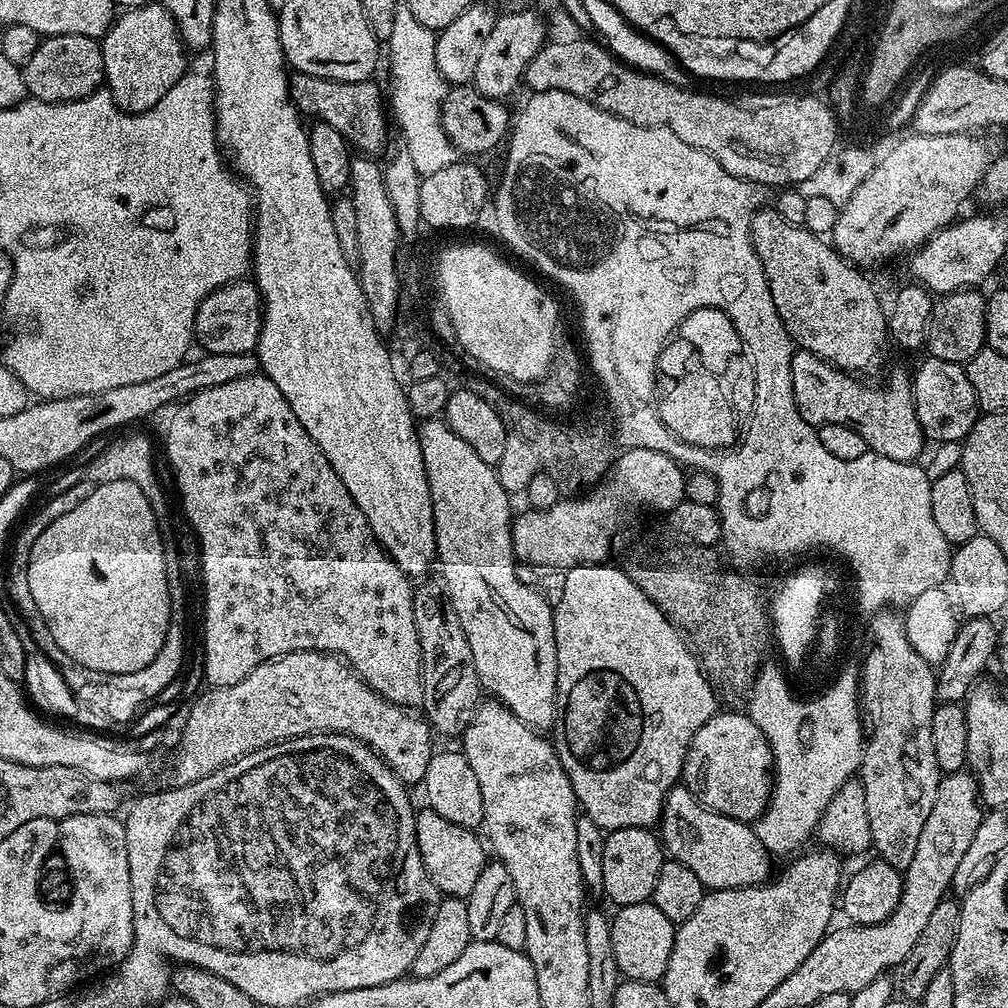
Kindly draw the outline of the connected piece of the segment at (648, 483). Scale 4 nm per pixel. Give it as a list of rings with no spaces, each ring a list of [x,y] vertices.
[[[630,448],[619,453],[615,463],[608,469],[598,484],[587,494],[575,498],[561,498],[557,504],[543,510],[524,510],[512,522],[512,551],[517,561],[526,564],[537,564],[567,570],[577,564],[598,564],[609,559],[612,552],[612,539],[616,531],[631,518],[632,512],[639,508],[653,508],[656,512],[667,514],[674,506],[685,499],[684,485],[686,483],[685,469],[666,454],[658,454],[658,450],[645,448]]]

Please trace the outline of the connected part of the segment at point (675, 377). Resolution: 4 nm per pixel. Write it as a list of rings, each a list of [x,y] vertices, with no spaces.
[[[681,338],[665,343],[656,360],[656,399],[664,425],[699,448],[727,450],[738,440],[736,412],[728,405],[716,378],[717,373],[703,364],[694,346]]]

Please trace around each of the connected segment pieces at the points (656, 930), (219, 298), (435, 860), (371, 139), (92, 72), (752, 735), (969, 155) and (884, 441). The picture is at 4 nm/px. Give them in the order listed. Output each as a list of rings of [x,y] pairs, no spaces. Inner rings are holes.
[[[651,902],[625,904],[615,909],[612,921],[614,958],[624,980],[637,980],[654,984],[663,981],[666,966],[670,962],[670,950],[674,950],[677,925],[672,923],[658,906]]]
[[[233,282],[225,284],[223,288],[217,288],[211,292],[198,306],[196,311],[196,327],[194,340],[197,345],[204,347],[205,353],[212,354],[242,354],[255,353],[256,344],[260,341],[260,326],[262,323],[262,301],[260,290],[252,282]]]
[[[430,807],[421,808],[416,814],[416,841],[418,842],[418,850],[422,854],[422,862],[426,866],[426,874],[430,874],[430,878],[434,882],[434,886],[444,896],[458,896],[466,898],[470,894],[470,890],[474,890],[474,882],[478,882],[478,874],[482,874],[486,863],[484,857],[484,848],[486,852],[486,844],[483,839],[476,837],[477,833],[471,828],[463,828],[454,822],[446,822],[446,818],[442,818],[442,814],[438,814]]]
[[[293,71],[288,78],[288,96],[297,112],[305,117],[316,116],[317,121],[334,126],[338,134],[347,138],[353,149],[364,154],[376,154],[388,128],[388,116],[384,113],[384,100],[380,88],[371,79],[362,82],[338,82],[311,76],[305,72]]]
[[[82,34],[43,37],[38,50],[34,50],[34,54],[30,54],[30,58],[22,65],[22,71],[31,99],[51,104],[80,100],[105,83],[100,40],[95,36]]]
[[[717,711],[694,734],[692,745],[688,748],[688,757],[684,760],[682,773],[683,787],[689,788],[693,796],[705,804],[711,812],[722,814],[726,818],[734,818],[745,822],[755,822],[768,809],[768,801],[772,799],[774,787],[774,761],[772,748],[768,744],[766,734],[743,711]]]
[[[955,132],[954,134],[922,134],[921,136],[915,134],[908,134],[905,140],[900,140],[880,161],[875,161],[874,167],[869,171],[868,176],[864,181],[857,186],[854,190],[854,194],[851,198],[841,207],[838,214],[838,222],[834,226],[834,230],[830,233],[830,243],[849,264],[853,266],[859,266],[861,269],[869,270],[875,264],[880,264],[883,260],[888,260],[891,256],[900,256],[905,254],[911,254],[920,248],[924,243],[934,235],[934,233],[940,231],[941,228],[948,227],[961,215],[960,207],[967,202],[972,196],[972,191],[981,187],[983,178],[988,172],[988,168],[992,165],[994,159],[994,151],[983,140],[983,135],[969,134],[967,132]]]
[[[793,351],[794,402],[806,422],[813,426],[850,426],[850,430],[858,430],[858,434],[862,434],[869,453],[890,458],[894,462],[911,464],[919,461],[919,456],[924,452],[926,437],[912,401],[909,377],[892,376],[885,388],[867,388],[856,380],[859,379],[855,375],[826,363],[813,352]]]

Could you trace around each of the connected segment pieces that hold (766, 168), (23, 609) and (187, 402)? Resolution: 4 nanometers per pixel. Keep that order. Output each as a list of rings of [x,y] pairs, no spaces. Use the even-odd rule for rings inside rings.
[[[556,40],[553,44],[552,41],[545,43],[526,66],[523,83],[529,84],[532,92],[558,90],[574,94],[604,112],[643,128],[669,128],[674,134],[678,134],[678,138],[682,138],[682,142],[713,156],[730,174],[761,186],[799,186],[803,180],[810,178],[810,174],[814,174],[814,170],[818,170],[818,166],[822,166],[822,162],[828,160],[837,147],[838,116],[827,99],[819,100],[812,94],[805,94],[801,100],[788,100],[774,106],[762,105],[746,112],[737,111],[736,108],[721,103],[721,100],[695,96],[691,87],[680,87],[651,72],[632,68],[624,61],[617,60],[603,43],[592,40]]]
[[[53,493],[48,498],[48,501],[43,504],[42,508],[28,522],[26,520],[21,525],[21,528],[23,527],[22,530],[20,528],[17,531],[12,542],[12,549],[10,552],[12,556],[8,568],[8,585],[6,585],[6,590],[10,594],[10,601],[15,605],[16,611],[27,624],[36,646],[38,646],[39,650],[45,653],[49,661],[55,665],[70,689],[75,692],[82,692],[85,686],[89,685],[88,687],[91,687],[101,685],[102,683],[100,682],[103,682],[104,675],[100,671],[90,670],[89,667],[84,667],[81,663],[74,662],[69,655],[66,655],[65,652],[61,650],[54,640],[54,636],[46,624],[45,619],[42,618],[42,614],[37,608],[37,603],[34,602],[34,596],[30,591],[29,584],[29,560],[32,557],[34,542],[42,536],[42,531],[46,530],[46,527],[50,526],[50,523],[56,522],[62,515],[64,515],[64,508],[60,508],[60,498],[57,493]]]
[[[263,374],[240,377],[236,381],[193,392],[177,408],[180,409],[173,414],[168,424],[168,437],[162,448],[168,455],[174,487],[180,491],[184,512],[196,531],[192,532],[199,545],[198,576],[204,579],[204,676],[209,680],[207,683],[213,688],[234,686],[234,682],[242,682],[250,670],[267,660],[277,660],[291,652],[327,652],[341,657],[383,700],[401,704],[409,710],[419,709],[424,702],[424,675],[418,626],[414,626],[413,581],[376,541],[372,528],[354,502],[350,490],[342,486],[342,478],[334,474],[334,466],[330,466],[318,442],[314,442],[314,438],[306,434],[302,422],[294,418],[294,410],[290,410],[278,386],[274,386],[272,379]]]

